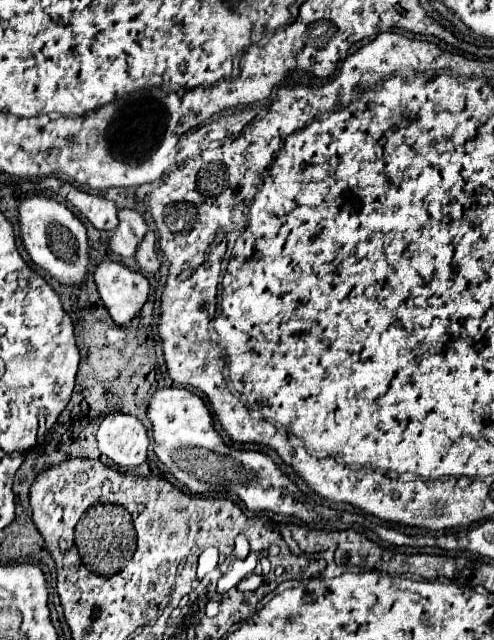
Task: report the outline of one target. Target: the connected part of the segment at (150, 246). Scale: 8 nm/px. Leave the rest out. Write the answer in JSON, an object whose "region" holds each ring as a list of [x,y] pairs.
{"region":[[[152,230],[146,232],[144,240],[136,248],[136,262],[148,274],[156,274],[160,268],[160,260],[156,254],[156,234]]]}

